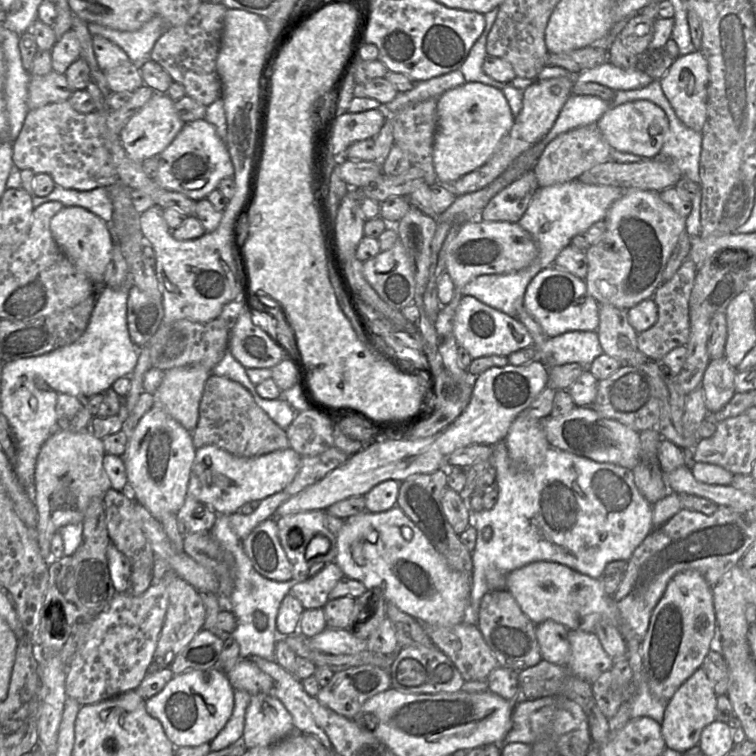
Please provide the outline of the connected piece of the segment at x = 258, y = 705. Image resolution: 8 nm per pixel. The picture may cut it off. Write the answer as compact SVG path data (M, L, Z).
M262 693L251 696L242 736L247 749L273 745L294 732L292 716L277 698Z

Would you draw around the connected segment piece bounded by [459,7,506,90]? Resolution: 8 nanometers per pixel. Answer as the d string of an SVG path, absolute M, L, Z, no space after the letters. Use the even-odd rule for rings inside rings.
M495 7L491 11L484 14L487 16L487 23L484 27L484 30L470 49L466 60L464 61L459 70L463 74L465 82L467 83L478 82L493 87L495 89L503 90L506 87L504 83L500 83L491 79L482 70L483 61L487 56L487 37L496 20L498 11L499 7Z

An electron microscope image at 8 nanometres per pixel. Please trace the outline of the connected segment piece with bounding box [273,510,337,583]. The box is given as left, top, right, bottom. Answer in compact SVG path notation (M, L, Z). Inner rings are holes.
M310 510L276 518L281 545L292 565L292 579L305 581L326 564L334 562L337 555L336 536L325 526L326 510ZM315 535L329 540L329 550L322 556L307 560L305 551Z

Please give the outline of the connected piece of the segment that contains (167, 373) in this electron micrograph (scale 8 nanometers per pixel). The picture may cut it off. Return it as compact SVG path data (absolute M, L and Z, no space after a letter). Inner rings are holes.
M202 365L163 370L163 380L152 394L154 404L161 407L190 433L197 426L199 404L211 370Z

